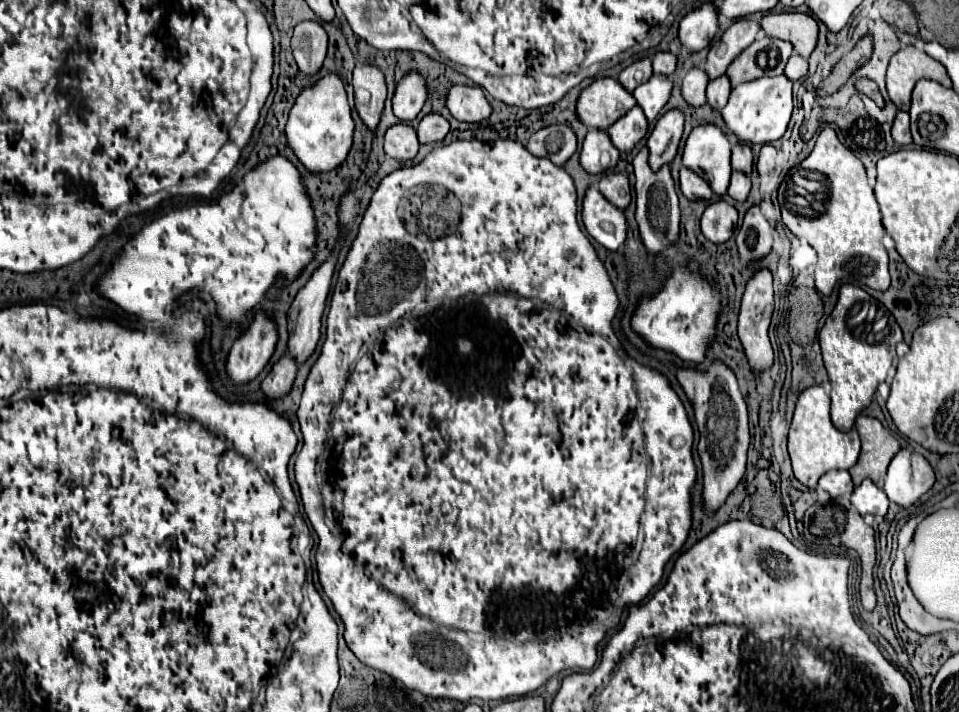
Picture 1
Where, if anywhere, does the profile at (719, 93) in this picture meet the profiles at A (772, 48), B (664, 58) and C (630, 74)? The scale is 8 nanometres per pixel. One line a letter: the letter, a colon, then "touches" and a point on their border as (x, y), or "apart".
A: touches (729, 81)
B: apart
C: apart

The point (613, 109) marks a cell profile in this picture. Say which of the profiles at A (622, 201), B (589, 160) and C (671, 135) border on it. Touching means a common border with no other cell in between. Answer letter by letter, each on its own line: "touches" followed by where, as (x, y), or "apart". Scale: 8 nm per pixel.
A: apart
B: touches (597, 129)
C: apart

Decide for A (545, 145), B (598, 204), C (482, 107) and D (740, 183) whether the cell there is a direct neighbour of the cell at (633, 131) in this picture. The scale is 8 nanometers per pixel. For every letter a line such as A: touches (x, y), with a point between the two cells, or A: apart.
A: apart
B: apart
C: apart
D: apart

